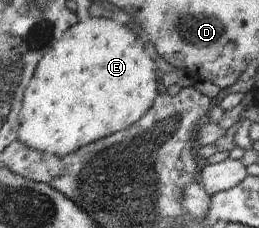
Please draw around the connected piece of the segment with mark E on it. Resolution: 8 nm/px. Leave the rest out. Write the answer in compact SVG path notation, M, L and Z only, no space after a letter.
M90 17L88 21L80 21L73 27L70 27L61 37L58 37L60 41L53 43L52 49L42 57L42 61L38 63L38 67L33 74L33 79L30 81L26 91L24 93L21 109L20 109L20 129L18 133L18 140L22 141L26 147L30 149L36 149L36 151L44 151L44 153L50 153L50 155L56 155L58 158L64 157L64 155L70 155L74 151L78 151L80 147L92 143L92 141L98 141L113 135L130 125L134 125L138 119L141 119L146 111L150 110L154 99L158 97L158 93L162 90L160 83L159 72L156 69L156 63L152 57L150 57L148 51L146 51L144 43L148 40L148 35L142 31L142 33L134 33L132 29L124 27L124 25L118 25L116 21L110 21L110 19L96 19L96 17Z

